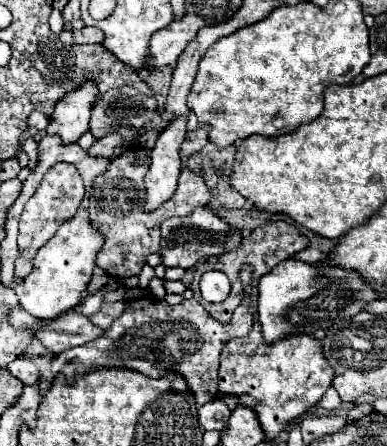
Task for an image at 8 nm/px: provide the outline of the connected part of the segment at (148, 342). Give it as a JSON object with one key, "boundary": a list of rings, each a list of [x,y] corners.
{"boundary":[[[241,272],[244,296],[237,307],[235,320],[229,324],[219,324],[215,318],[207,314],[207,310],[195,300],[183,300],[177,306],[167,304],[165,300],[157,300],[151,296],[131,298],[127,300],[125,312],[99,336],[95,342],[85,346],[77,346],[65,350],[57,358],[51,358],[51,378],[57,374],[65,374],[67,382],[75,382],[75,376],[87,374],[95,368],[127,368],[135,370],[147,378],[163,378],[167,372],[181,374],[189,390],[195,396],[215,396],[217,394],[217,368],[219,368],[219,354],[227,340],[235,336],[247,336],[251,332],[250,289],[251,272]]]}

